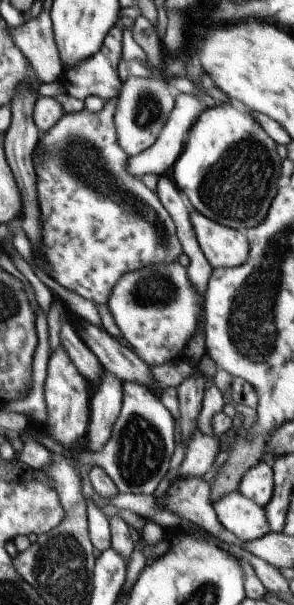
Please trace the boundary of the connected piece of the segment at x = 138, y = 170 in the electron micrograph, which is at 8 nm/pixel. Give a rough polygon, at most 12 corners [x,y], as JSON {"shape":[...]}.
{"shape":[[193,93],[175,107],[155,143],[127,161],[127,173],[170,174],[206,107]]}

